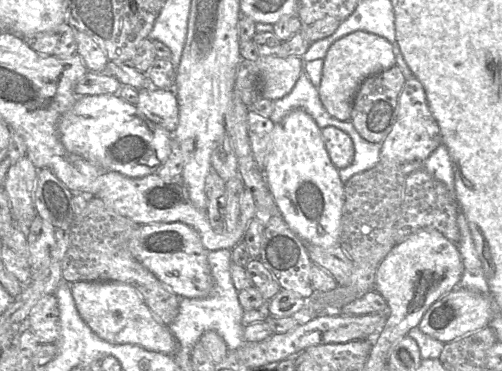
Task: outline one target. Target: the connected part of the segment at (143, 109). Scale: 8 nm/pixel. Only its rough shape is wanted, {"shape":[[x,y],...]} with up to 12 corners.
{"shape":[[172,88],[138,90],[135,104],[147,120],[174,133],[179,109]]}

